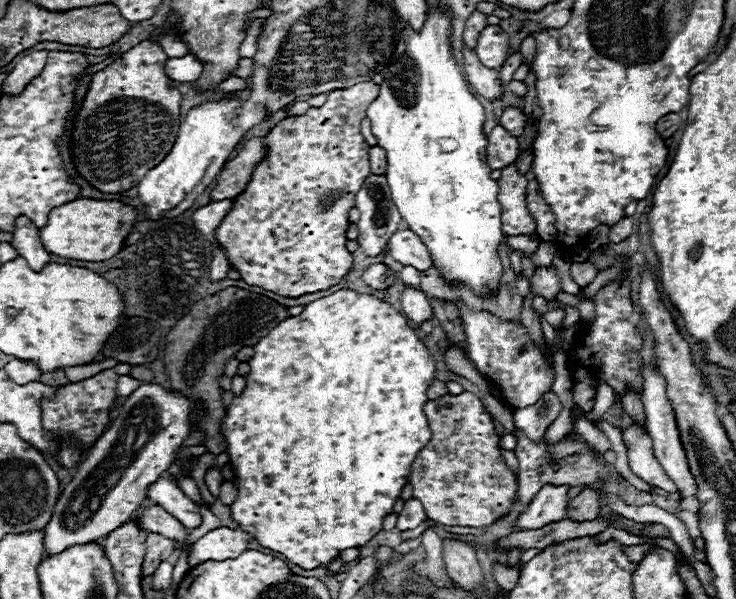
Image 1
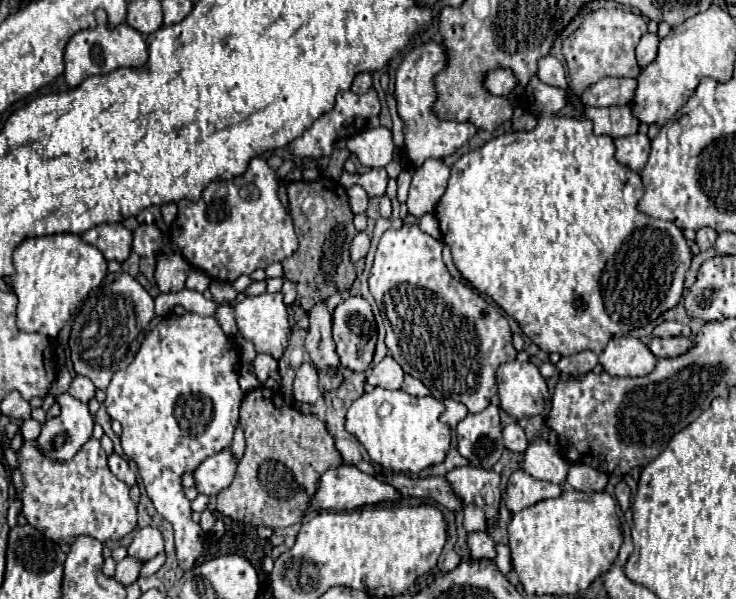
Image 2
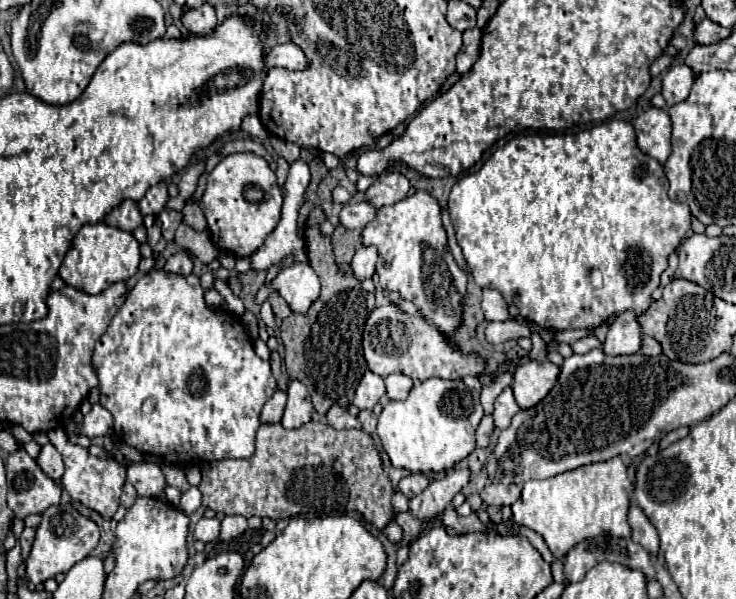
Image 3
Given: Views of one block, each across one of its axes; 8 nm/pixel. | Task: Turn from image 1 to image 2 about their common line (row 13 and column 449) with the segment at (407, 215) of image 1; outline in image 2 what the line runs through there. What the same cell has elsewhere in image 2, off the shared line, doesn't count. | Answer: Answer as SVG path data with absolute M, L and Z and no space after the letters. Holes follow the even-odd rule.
M374 388L354 400L346 414L346 430L358 438L374 464L380 464L384 470L418 474L428 466L444 462L450 448L452 432L450 426L438 418L442 412L444 404L432 396L414 398L404 390ZM386 408L390 408L390 414L380 416Z

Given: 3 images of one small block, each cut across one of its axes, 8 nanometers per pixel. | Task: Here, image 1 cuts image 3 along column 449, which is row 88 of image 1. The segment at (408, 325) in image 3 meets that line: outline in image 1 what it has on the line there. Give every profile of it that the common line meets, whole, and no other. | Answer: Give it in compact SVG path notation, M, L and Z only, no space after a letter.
M360 82L360 84L354 84L350 88L340 88L340 90L332 90L328 92L328 100L324 102L324 106L320 108L310 108L306 114L302 116L288 116L284 118L282 122L278 122L270 134L264 136L264 146L268 148L262 162L254 168L252 172L252 178L248 182L248 186L244 188L244 192L240 196L234 198L232 202L232 210L226 214L224 222L218 226L216 230L216 238L218 242L226 248L228 252L228 260L230 260L230 266L240 270L240 276L246 284L250 286L260 286L264 290L272 290L280 296L290 296L290 298L296 298L296 296L302 296L302 294L312 294L312 292L318 292L318 290L328 290L330 286L338 284L352 268L352 252L346 250L346 230L350 226L350 220L348 220L348 212L350 208L356 206L356 194L358 190L362 188L364 180L372 174L370 172L370 156L368 156L368 150L370 146L366 144L364 136L360 134L360 130L356 130L360 126L360 122L366 118L366 108L370 106L372 100L376 100L380 94L378 90L378 84L374 82Z

